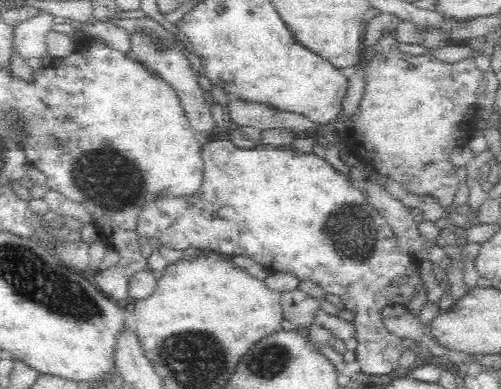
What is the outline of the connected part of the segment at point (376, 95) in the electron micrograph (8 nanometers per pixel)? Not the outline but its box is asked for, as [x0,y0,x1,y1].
[350,32,483,208]

